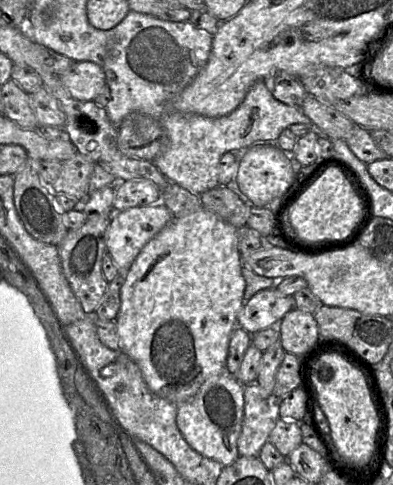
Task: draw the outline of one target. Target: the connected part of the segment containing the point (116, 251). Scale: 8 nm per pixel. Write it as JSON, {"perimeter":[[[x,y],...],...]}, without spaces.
{"perimeter":[[[161,202],[150,206],[117,211],[106,232],[107,253],[113,258],[118,271],[125,275],[142,248],[173,219],[170,210]]]}

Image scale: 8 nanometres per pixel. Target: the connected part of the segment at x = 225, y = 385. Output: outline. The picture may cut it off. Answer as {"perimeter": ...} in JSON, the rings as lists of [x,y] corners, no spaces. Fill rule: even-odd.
{"perimeter":[[[231,374],[208,379],[189,400],[176,405],[176,424],[188,445],[202,456],[227,466],[239,458],[237,444],[244,419],[244,385]]]}

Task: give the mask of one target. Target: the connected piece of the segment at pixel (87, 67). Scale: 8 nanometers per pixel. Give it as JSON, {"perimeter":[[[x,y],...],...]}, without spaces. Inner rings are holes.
{"perimeter":[[[80,61],[61,77],[61,81],[72,98],[79,101],[94,101],[106,86],[106,75],[98,64]]]}

